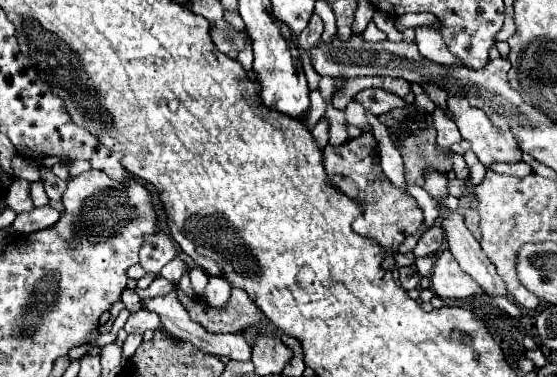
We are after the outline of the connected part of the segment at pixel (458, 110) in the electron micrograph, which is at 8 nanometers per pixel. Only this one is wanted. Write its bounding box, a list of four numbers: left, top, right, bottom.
[447,95,521,167]

